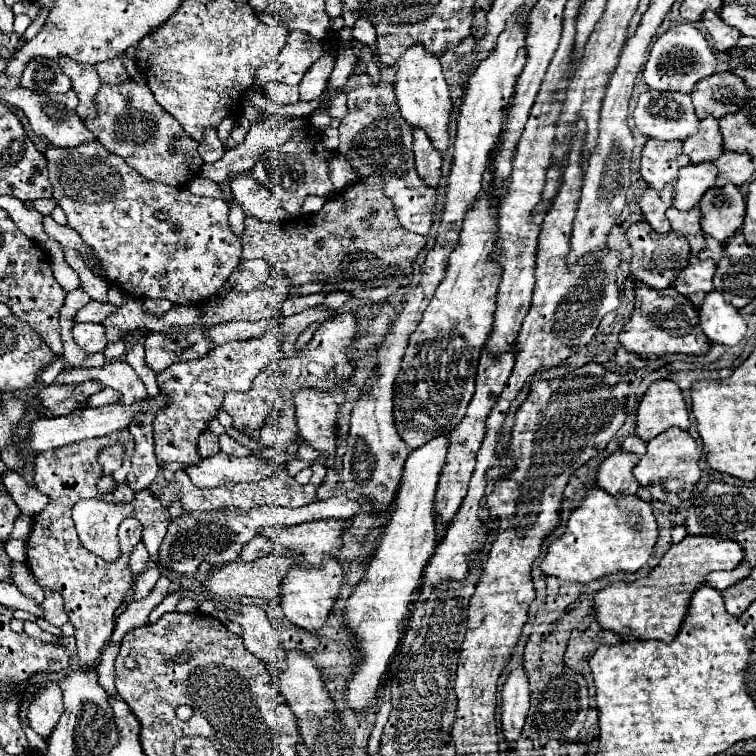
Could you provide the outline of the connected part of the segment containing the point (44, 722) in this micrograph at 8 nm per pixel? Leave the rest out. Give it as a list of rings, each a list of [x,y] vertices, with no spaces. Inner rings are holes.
[[[47,682],[31,702],[29,708],[29,726],[47,740],[51,736],[51,730],[59,722],[63,714],[63,694],[61,688],[53,682]]]

